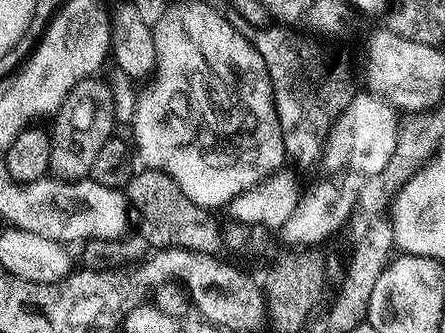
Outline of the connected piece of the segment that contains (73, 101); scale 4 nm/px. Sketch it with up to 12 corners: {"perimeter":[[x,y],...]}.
{"perimeter":[[77,80],[51,121],[50,172],[85,179],[113,139],[116,104]]}

